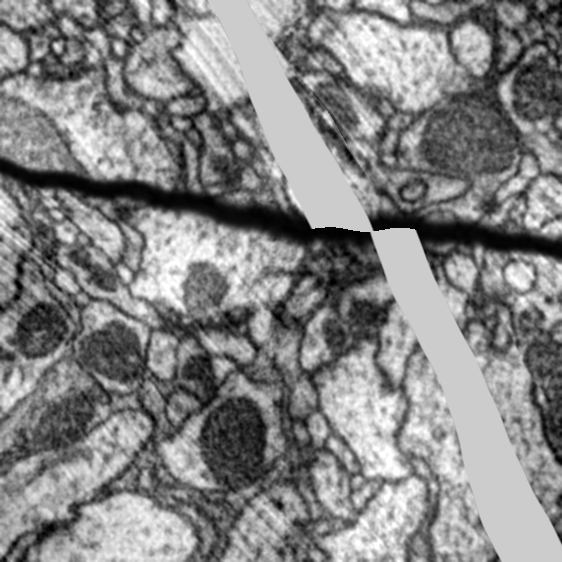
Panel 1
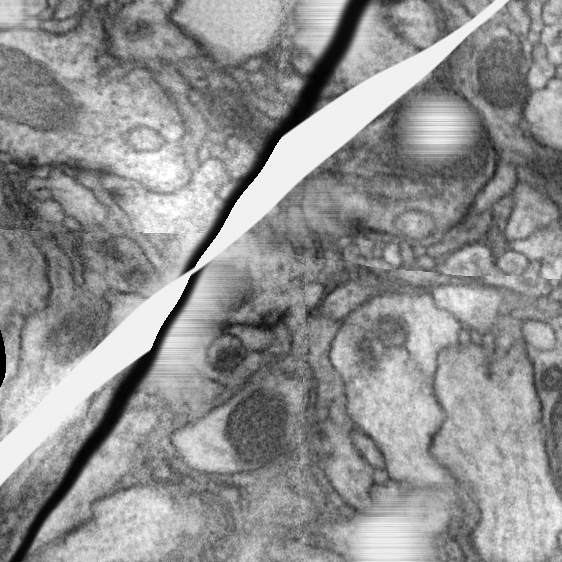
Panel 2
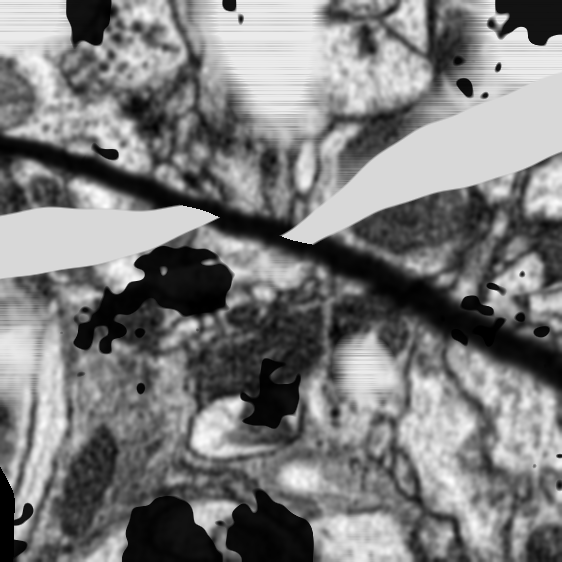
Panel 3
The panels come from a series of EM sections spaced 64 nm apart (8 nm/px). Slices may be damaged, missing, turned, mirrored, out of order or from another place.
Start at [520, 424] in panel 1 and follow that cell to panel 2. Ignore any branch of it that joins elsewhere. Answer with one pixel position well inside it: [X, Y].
[497, 445]

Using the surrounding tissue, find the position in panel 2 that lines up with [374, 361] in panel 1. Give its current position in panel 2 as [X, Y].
[403, 367]

